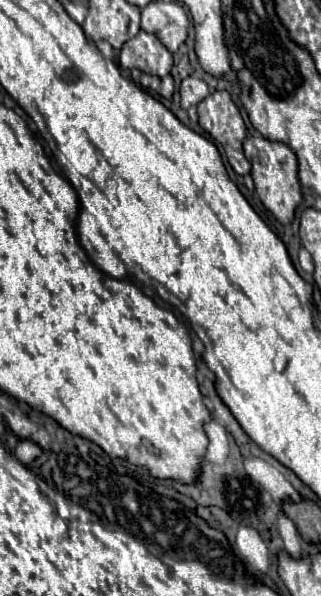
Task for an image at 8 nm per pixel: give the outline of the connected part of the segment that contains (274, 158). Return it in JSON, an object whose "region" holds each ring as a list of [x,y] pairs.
{"region":[[[263,136],[247,138],[243,148],[245,148],[247,160],[251,162],[251,176],[261,202],[281,224],[291,224],[295,218],[297,206],[303,202],[303,192],[299,182],[299,164],[297,164],[295,152],[287,144],[271,142]]]}

